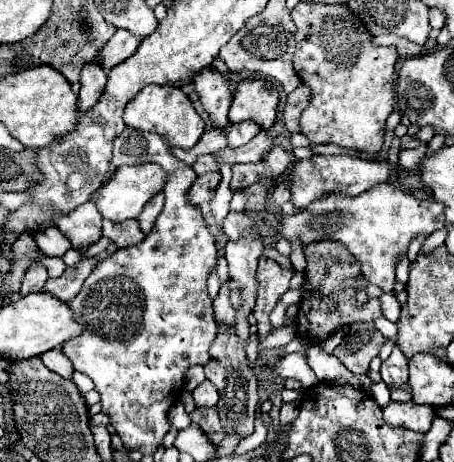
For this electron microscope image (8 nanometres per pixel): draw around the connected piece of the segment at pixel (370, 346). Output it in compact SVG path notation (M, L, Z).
M353 322L345 340L335 348L335 356L347 370L367 374L369 362L379 354L383 342L385 338L373 322Z

